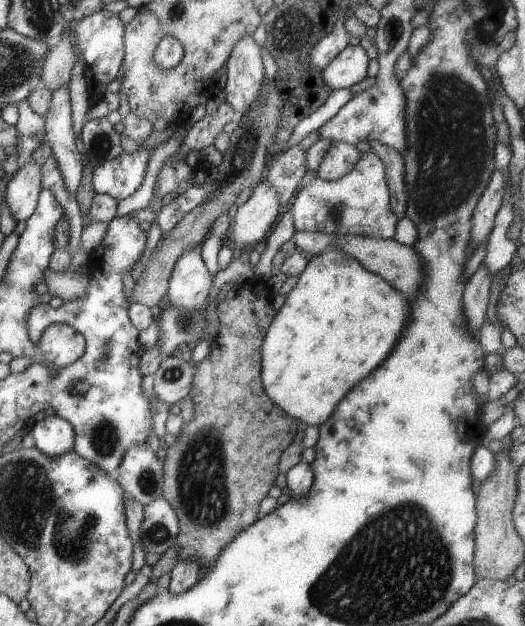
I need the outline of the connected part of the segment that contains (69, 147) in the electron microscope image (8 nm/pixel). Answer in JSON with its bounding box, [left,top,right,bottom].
[43,86,82,194]

